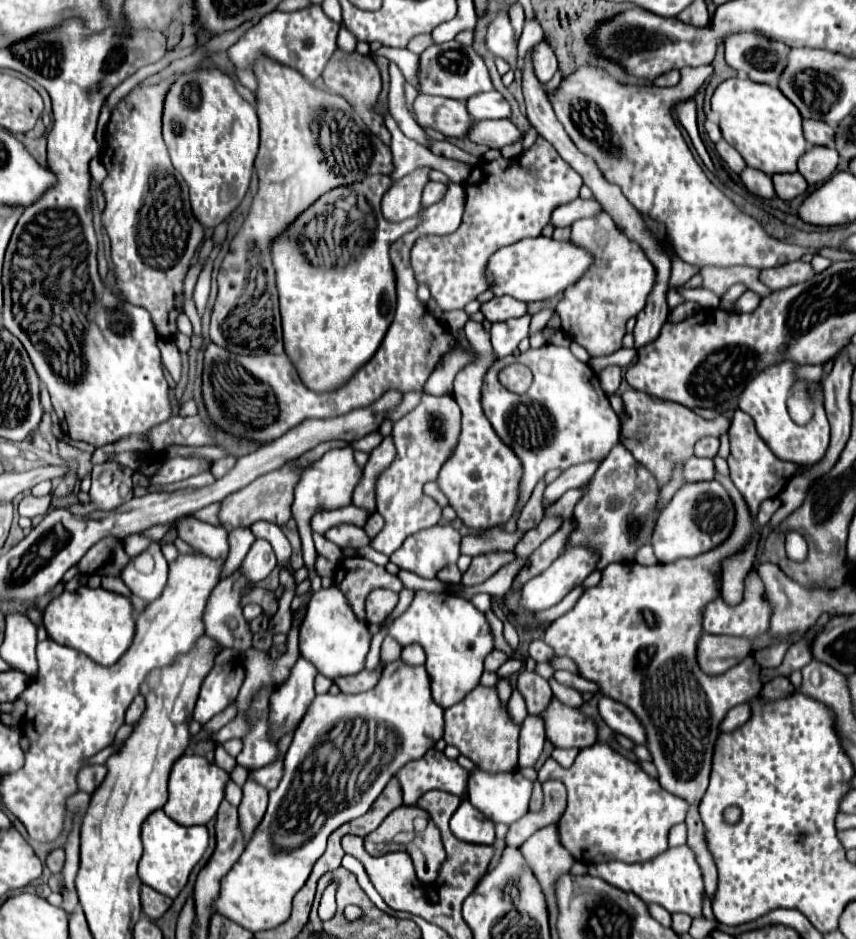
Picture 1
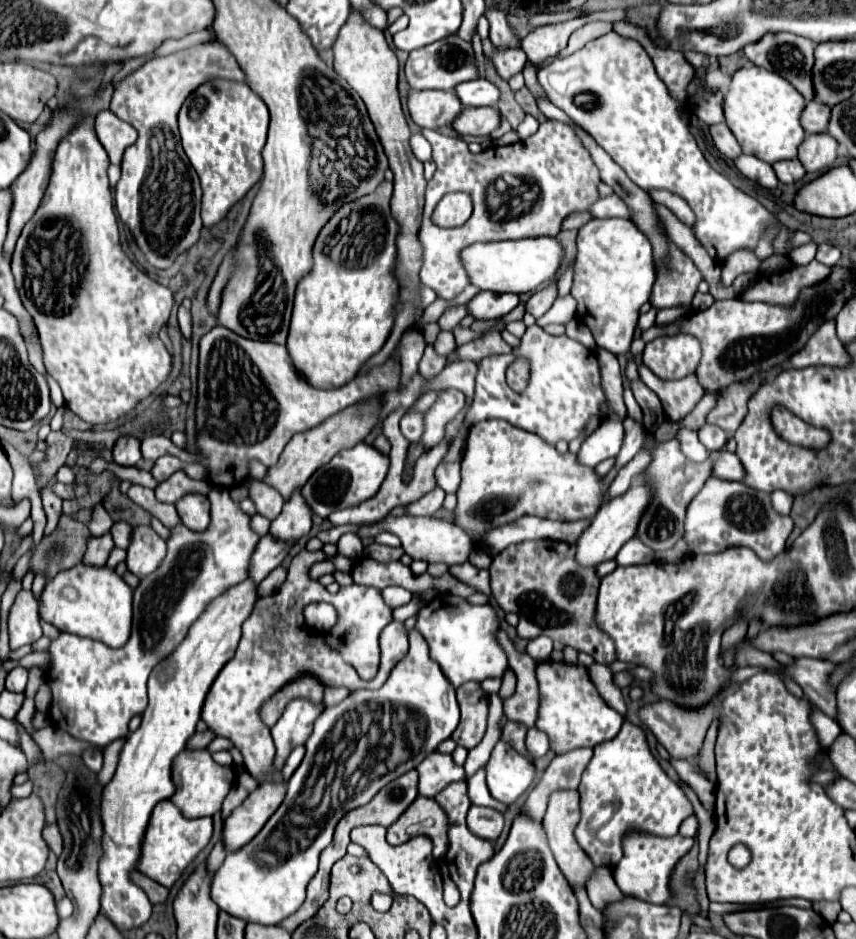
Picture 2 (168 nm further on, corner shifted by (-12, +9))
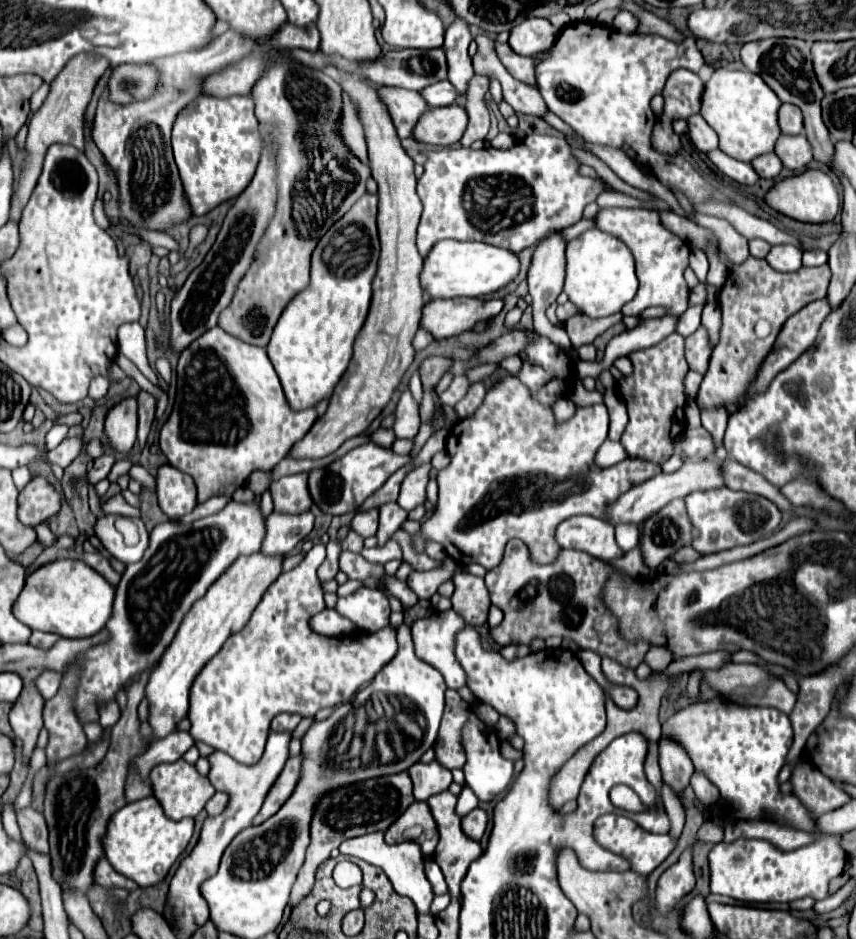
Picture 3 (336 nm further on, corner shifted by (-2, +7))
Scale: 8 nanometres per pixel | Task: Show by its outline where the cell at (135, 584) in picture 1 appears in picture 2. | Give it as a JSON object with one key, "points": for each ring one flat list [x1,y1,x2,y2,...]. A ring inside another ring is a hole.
{"points":[[137,526,133,530,133,540,131,540,131,546,127,548,127,560,125,562,127,562,129,572,133,572,139,578,145,578,161,566,165,552,167,552,167,542,161,536,157,536,151,528],[143,534,151,534,151,538,153,538,151,548,141,540]]}

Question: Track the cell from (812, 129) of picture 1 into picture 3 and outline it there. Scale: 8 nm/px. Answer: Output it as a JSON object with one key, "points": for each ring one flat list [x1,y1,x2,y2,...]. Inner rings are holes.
{"points":[[781,104,779,108,779,128,781,134,801,134,803,132,803,114,797,106]]}

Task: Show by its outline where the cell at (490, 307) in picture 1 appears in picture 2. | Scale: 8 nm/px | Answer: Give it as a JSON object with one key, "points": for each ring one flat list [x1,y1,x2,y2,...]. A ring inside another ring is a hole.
{"points":[[479,292,469,304,469,314,477,320,497,320,509,314,519,304,517,294,497,294,497,292]]}

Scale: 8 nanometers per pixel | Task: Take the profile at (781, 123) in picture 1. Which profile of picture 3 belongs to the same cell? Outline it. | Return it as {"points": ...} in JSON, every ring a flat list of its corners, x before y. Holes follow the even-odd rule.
{"points":[[717,68,709,82,703,86,701,98,701,116,719,136,719,150,727,156,743,162,751,162,753,158,773,152,777,138,781,136,777,124,781,100,757,74,749,70,727,70]]}

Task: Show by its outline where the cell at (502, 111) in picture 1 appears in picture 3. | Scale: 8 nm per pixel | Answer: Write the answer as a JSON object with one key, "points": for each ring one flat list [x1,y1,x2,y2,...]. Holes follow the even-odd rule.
{"points":[[441,80,441,82,435,82,427,88,423,88,421,94,423,94,423,98,427,98,427,106,431,106,431,108,455,104,459,98,457,90,453,90,451,82,447,82,447,80]]}

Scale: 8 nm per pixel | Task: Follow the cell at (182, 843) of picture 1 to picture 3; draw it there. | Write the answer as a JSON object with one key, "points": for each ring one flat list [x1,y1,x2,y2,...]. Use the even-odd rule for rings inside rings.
{"points":[[153,796,135,800,119,808,107,822,107,832,103,836,103,852,111,866,139,886,153,886,165,878,173,862,187,848,193,834,193,820,183,818,179,822,169,820,163,808]]}

